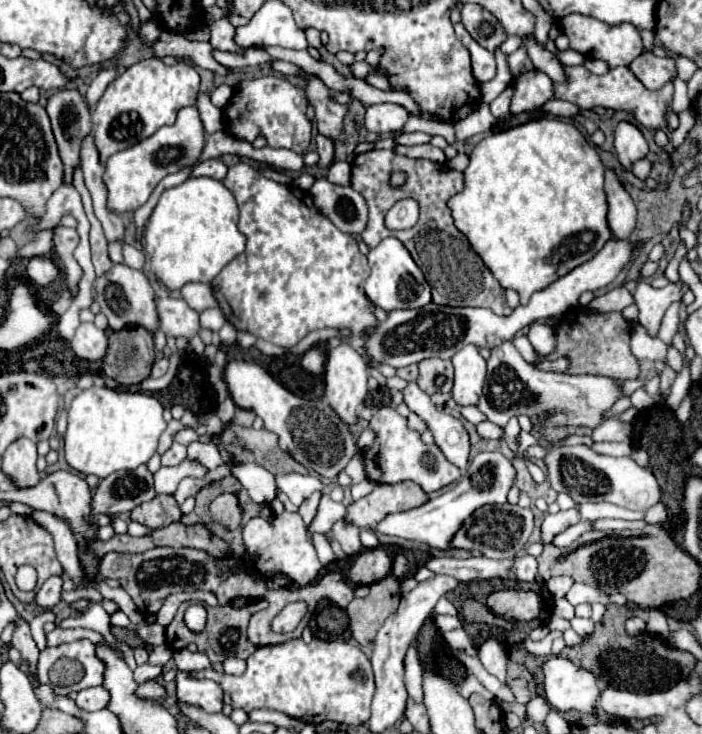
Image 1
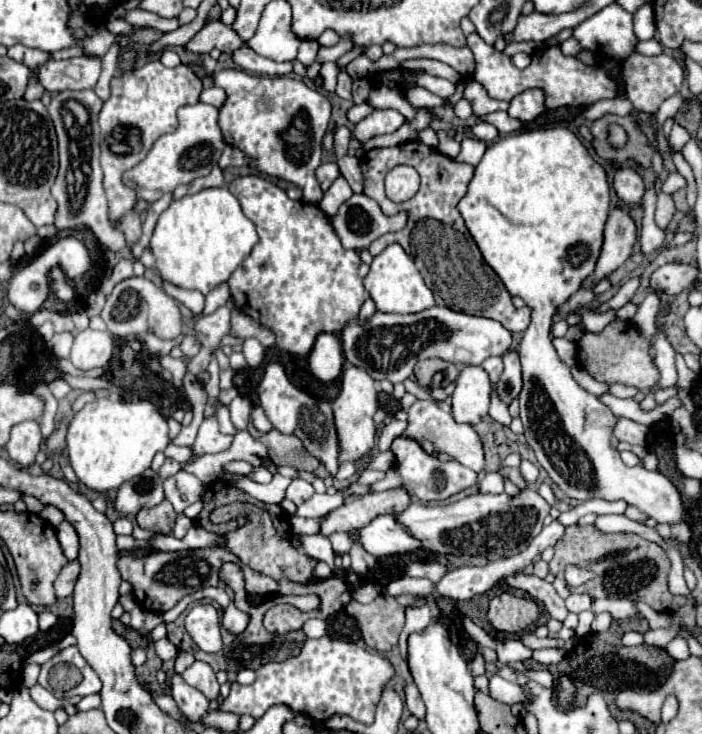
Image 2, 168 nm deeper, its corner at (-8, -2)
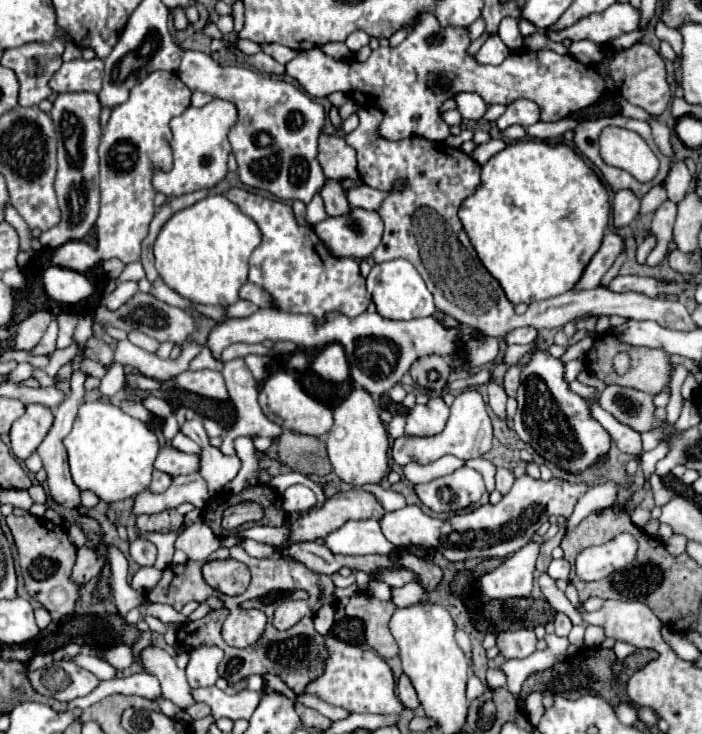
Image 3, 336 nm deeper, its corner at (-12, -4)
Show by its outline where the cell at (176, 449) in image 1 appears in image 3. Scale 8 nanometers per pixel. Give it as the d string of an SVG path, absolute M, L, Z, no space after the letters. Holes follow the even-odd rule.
M154 471L152 483L150 483L148 489L152 489L154 493L162 493L162 491L166 491L170 487L170 483L172 483L172 475L168 475L164 471Z

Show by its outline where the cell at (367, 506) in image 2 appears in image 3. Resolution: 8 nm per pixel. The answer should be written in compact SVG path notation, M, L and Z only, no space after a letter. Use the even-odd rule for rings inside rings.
M352 489L346 493L336 493L334 497L330 497L324 507L320 509L312 509L308 515L304 515L302 519L292 523L292 533L288 537L288 541L320 541L326 539L332 531L340 529L346 521L358 521L358 519L380 519L384 517L384 507L382 503L376 499L376 495L368 493L368 491L360 491L360 489Z

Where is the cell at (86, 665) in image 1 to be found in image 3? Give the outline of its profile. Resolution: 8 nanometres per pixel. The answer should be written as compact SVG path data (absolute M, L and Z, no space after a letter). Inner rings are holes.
M54 661L44 671L28 673L28 679L38 693L50 695L64 703L80 695L88 695L100 685L100 679L94 673L72 661Z

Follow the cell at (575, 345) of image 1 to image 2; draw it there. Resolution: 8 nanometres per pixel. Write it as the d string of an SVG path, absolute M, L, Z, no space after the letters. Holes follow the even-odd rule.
M614 319L602 333L584 333L578 345L578 363L596 379L604 383L622 383L648 391L656 387L660 371L650 355L650 343L640 335L640 331L628 323Z

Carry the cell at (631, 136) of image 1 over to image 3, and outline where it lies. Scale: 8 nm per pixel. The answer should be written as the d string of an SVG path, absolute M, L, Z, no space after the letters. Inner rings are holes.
M620 189L614 195L612 209L614 209L614 225L624 227L624 225L632 223L632 219L638 215L640 199L630 189Z

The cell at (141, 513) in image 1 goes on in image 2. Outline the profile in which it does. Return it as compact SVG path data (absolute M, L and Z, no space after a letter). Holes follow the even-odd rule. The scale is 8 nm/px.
M164 499L164 503L140 511L138 517L136 517L136 521L138 521L138 525L142 529L152 529L156 533L172 533L176 517L178 515L176 515L174 507L170 505L170 501Z

